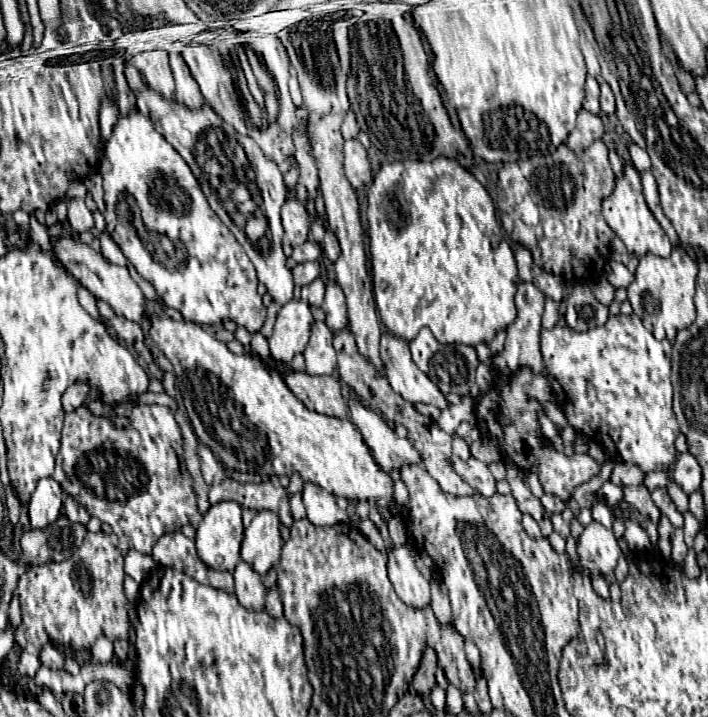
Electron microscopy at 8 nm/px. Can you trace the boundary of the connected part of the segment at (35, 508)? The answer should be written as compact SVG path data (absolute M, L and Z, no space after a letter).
M51 477L41 479L29 501L29 519L33 529L43 529L53 523L61 513L63 491L59 483Z

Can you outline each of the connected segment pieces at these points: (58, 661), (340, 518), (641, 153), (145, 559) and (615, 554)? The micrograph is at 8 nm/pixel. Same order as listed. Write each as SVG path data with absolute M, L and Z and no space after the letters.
M47 643L43 649L41 649L41 663L45 665L45 667L49 667L49 669L53 669L53 671L59 671L59 669L63 669L63 657L61 657L61 653L51 645L51 643Z
M315 483L303 485L303 503L307 509L307 519L313 525L335 525L349 521L347 511L337 507L335 495Z
M630 143L628 146L630 158L634 167L639 171L650 170L651 159L647 152L634 143Z
M135 549L127 551L127 555L125 555L125 573L131 575L137 583L143 583L153 569L155 569L155 561L149 555L143 555Z
M591 521L583 527L583 533L577 539L579 553L579 569L585 577L601 573L603 577L611 575L617 559L621 557L621 549L611 529L603 527L599 521Z

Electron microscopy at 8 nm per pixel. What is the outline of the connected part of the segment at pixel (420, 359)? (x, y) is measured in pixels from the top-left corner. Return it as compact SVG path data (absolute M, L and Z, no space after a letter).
M421 329L419 335L409 343L411 355L415 365L427 373L427 377L443 391L443 393L457 393L467 395L475 385L475 369L479 365L475 347L469 345L443 345L439 343L429 329Z

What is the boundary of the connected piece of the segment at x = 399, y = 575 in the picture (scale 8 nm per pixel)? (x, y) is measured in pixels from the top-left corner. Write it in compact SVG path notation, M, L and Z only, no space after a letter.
M409 547L387 549L387 573L395 587L397 597L417 609L423 609L431 603L431 591L427 579L415 567L413 551Z

